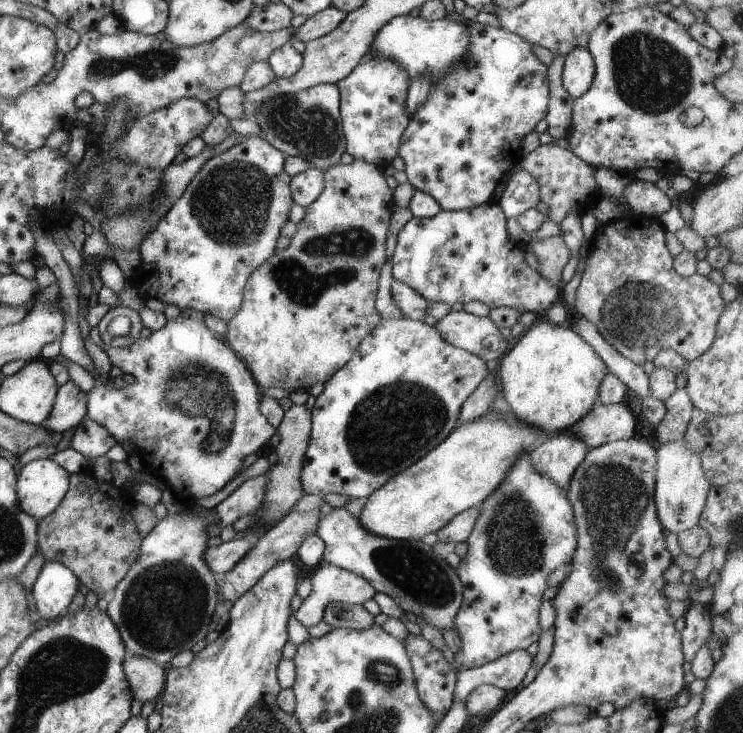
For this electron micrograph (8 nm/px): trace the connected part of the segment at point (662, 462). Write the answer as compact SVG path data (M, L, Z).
M683 438L659 444L659 447L654 450L656 515L666 533L677 534L698 524L698 516L703 510L710 484L703 474L699 457L686 447Z

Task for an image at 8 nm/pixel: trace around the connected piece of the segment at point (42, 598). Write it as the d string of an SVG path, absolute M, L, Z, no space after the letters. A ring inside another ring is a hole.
M45 561L30 590L35 604L35 613L30 613L30 619L33 622L40 618L49 620L61 614L79 585L78 578L64 564Z

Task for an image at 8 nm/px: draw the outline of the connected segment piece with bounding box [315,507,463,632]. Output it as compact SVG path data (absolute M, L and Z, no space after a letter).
M334 508L330 514L324 514L316 524L316 535L324 542L322 563L338 566L340 569L352 572L367 580L375 592L387 594L402 612L411 612L415 617L420 616L433 628L444 631L454 628L454 618L462 601L463 585L457 573L435 552L427 539L393 540L374 535L363 528L363 525L351 516L344 508Z

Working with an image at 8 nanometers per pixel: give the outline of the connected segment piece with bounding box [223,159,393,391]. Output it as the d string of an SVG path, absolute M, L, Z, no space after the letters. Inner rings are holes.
M353 159L349 165L337 164L322 171L324 187L318 194L318 197L304 207L303 218L297 223L297 230L290 238L289 246L285 249L275 250L275 252L265 259L251 274L246 278L243 290L242 301L239 310L227 322L227 332L224 340L230 346L230 349L244 362L256 384L262 389L273 386L281 388L281 390L292 391L295 389L308 390L317 382L325 384L327 379L339 370L355 353L363 337L381 322L381 317L377 311L373 301L375 300L375 292L377 292L377 278L381 274L381 266L385 262L385 234L388 232L389 217L392 213L391 206L393 204L391 198L392 190L387 186L386 173L380 172L375 165L369 164L359 159Z

